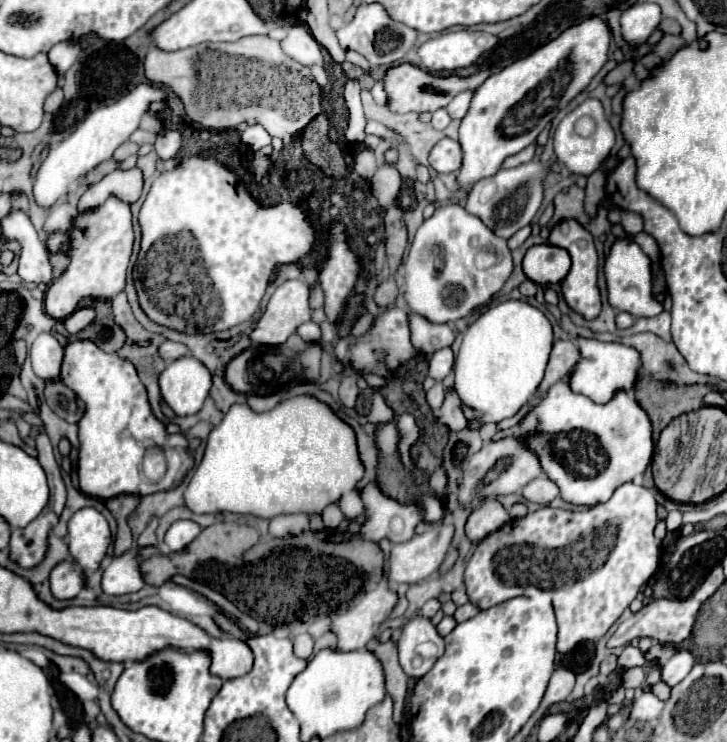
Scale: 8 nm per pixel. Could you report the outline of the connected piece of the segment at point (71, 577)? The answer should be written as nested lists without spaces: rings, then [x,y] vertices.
[[[67,561],[59,563],[51,571],[51,593],[55,599],[59,599],[59,601],[75,599],[81,589],[83,589],[81,573],[71,571],[71,565]]]

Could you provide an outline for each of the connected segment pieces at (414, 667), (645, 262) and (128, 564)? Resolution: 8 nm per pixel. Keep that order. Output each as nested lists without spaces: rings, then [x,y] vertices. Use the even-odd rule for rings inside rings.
[[[415,617],[401,629],[397,641],[399,663],[409,677],[423,677],[443,655],[445,643],[427,617]]]
[[[623,237],[623,239],[615,241],[609,257],[606,257],[605,260],[605,277],[607,277],[611,307],[615,307],[619,311],[627,311],[633,317],[653,317],[663,311],[661,303],[655,301],[653,291],[651,291],[651,261],[633,239]],[[629,287],[635,287],[639,297],[631,297]]]
[[[135,549],[127,551],[121,557],[115,557],[103,571],[101,589],[105,595],[135,593],[143,587],[145,587],[145,581],[139,573],[139,557]]]

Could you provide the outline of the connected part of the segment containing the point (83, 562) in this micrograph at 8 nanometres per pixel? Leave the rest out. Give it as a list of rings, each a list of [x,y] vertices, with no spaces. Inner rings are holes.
[[[93,507],[79,509],[69,519],[69,551],[85,571],[95,571],[111,543],[107,519]]]

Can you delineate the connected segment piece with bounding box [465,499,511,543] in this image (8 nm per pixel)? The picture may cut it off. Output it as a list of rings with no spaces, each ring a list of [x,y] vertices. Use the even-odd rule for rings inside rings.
[[[487,499],[479,509],[475,509],[469,515],[469,521],[465,525],[467,531],[467,539],[471,543],[479,543],[481,539],[485,539],[489,533],[501,529],[501,525],[509,523],[511,515],[503,509],[503,505],[495,499]]]

